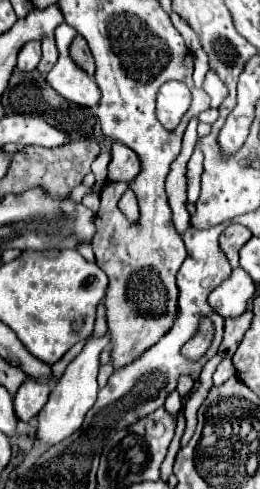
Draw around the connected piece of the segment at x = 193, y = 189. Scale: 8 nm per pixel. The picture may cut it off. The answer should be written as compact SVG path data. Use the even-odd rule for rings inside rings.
M195 146L194 153L188 161L188 203L194 203L198 199L200 193L200 175L202 175L202 151L198 146ZM196 155L196 159L194 159Z

